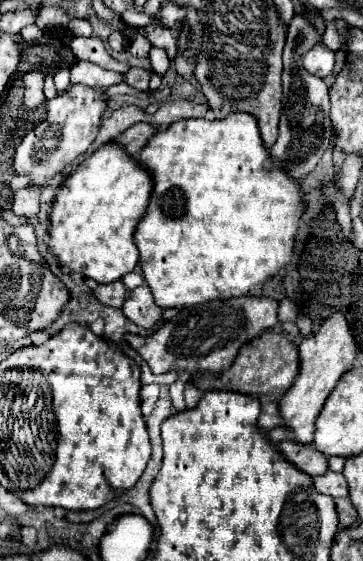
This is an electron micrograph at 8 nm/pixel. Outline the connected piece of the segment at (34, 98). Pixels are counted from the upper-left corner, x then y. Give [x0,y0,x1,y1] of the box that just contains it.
[24,70,44,110]

